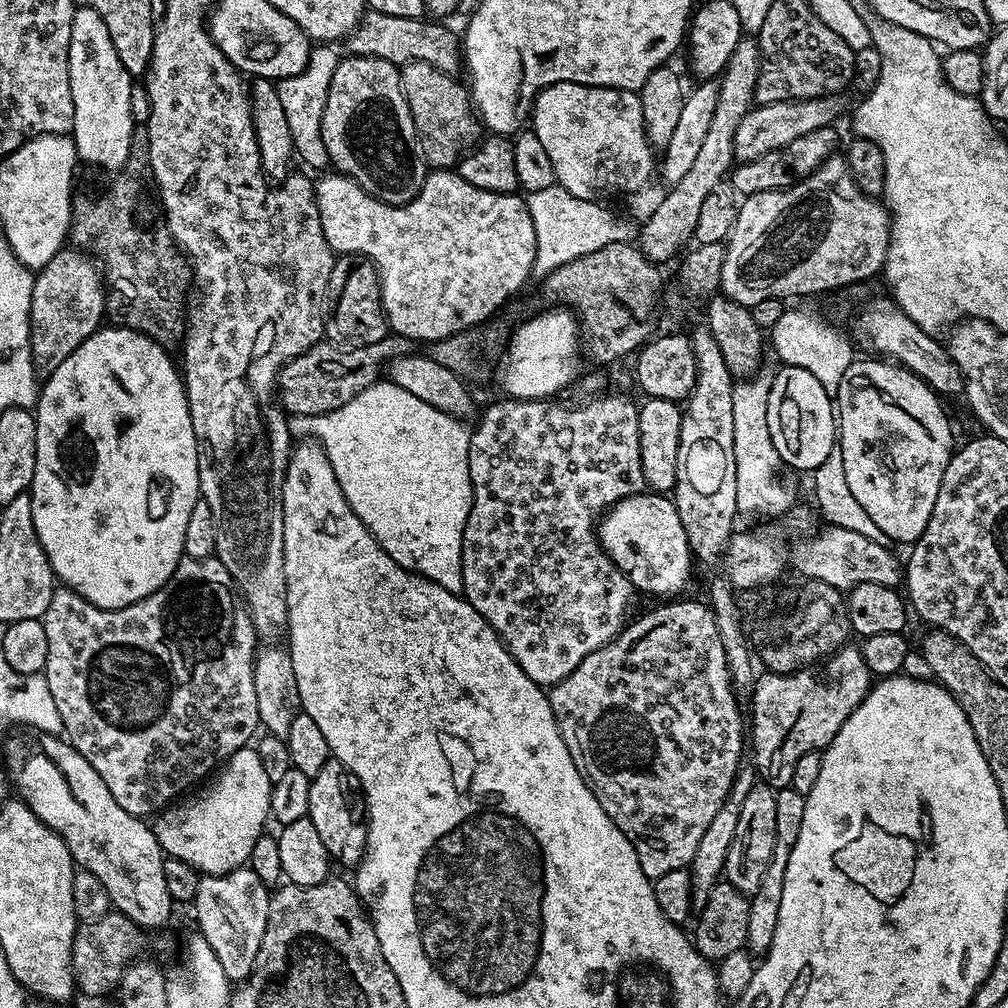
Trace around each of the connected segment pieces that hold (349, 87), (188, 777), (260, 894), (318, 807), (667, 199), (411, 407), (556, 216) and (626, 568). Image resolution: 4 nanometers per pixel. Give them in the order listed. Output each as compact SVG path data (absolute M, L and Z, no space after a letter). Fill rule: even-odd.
M345 55L330 81L321 136L331 167L358 182L374 198L387 204L408 204L422 190L430 168L420 153L397 65L382 58Z
M215 554L206 558L184 556L172 577L159 590L125 608L99 608L72 588L63 586L57 587L52 595L50 614L42 620L46 630L46 662L42 675L46 682L50 682L50 694L58 706L58 714L62 714L63 735L78 750L78 754L82 754L82 758L86 758L86 762L98 770L102 782L106 782L106 790L110 790L114 802L118 802L126 814L148 818L148 815L151 817L159 813L165 805L177 799L175 796L179 792L187 793L191 784L199 785L213 769L230 759L238 749L249 747L250 741L257 735L256 728L259 729L261 723L258 718L258 694L254 694L252 666L258 651L258 637L254 622L248 617L247 611L240 609L239 612L236 609L235 599L232 575Z
M247 866L221 876L201 875L194 901L195 927L217 954L229 981L243 982L252 972L267 928L269 897L269 885L264 884L262 878L258 878L258 874Z
M329 758L326 766L311 777L310 806L306 817L314 822L314 830L322 837L322 846L326 846L329 857L340 864L345 864L348 870L355 869L360 859L364 857L368 841L368 822L364 797L360 790L360 781L353 776L341 760Z
M742 38L738 46L734 46L734 54L730 54L728 65L719 77L716 88L718 102L714 116L702 147L695 156L694 164L680 182L667 189L669 192L661 198L660 205L649 214L648 221L638 228L638 247L653 264L664 266L667 260L681 255L680 247L696 235L698 214L702 214L702 202L706 202L706 194L710 194L710 190L714 190L719 184L725 183L726 177L731 173L736 160L734 130L738 130L738 122L742 122L749 108L753 107L761 55L761 45L755 39Z
M377 382L369 384L367 388L361 388L355 393L357 396L349 395L344 403L339 406L329 407L319 414L303 414L294 420L294 428L297 433L301 432L301 437L315 438L324 448L324 452L330 458L330 464L334 466L334 472L338 478L348 504L358 514L358 518L374 534L374 538L380 547L386 550L398 566L405 568L407 572L415 572L433 580L435 584L441 584L446 590L457 594L463 593L464 583L462 582L462 538L464 537L464 527L468 521L468 515L472 509L472 475L470 474L470 428L463 419L446 414L426 402L422 398L414 398L406 390L402 390L397 384L391 382Z
M555 182L529 191L526 203L530 222L534 222L536 257L532 276L536 278L549 276L558 266L566 266L566 262L574 262L574 258L582 258L582 254L594 254L594 250L602 250L602 246L610 246L610 242L631 241L634 236L634 228L622 217L615 216L607 203L574 198L574 194Z
M645 490L636 496L627 496L625 500L618 500L603 513L598 524L598 535L600 545L618 566L618 570L622 570L622 574L626 574L633 589L640 591L641 588L644 592L653 592L656 596L664 596L660 598L672 598L683 593L680 591L688 584L688 575L692 572L694 557L691 548L688 547L686 530L682 530L682 518L678 518L675 499Z

